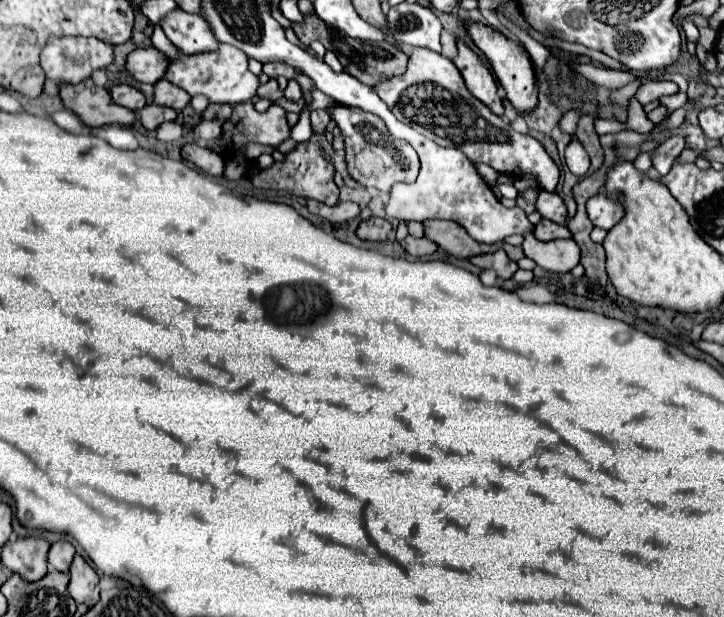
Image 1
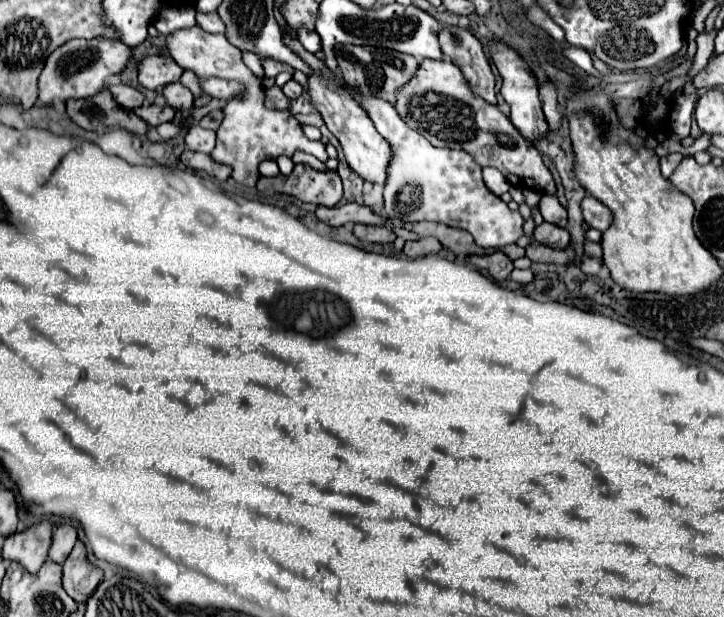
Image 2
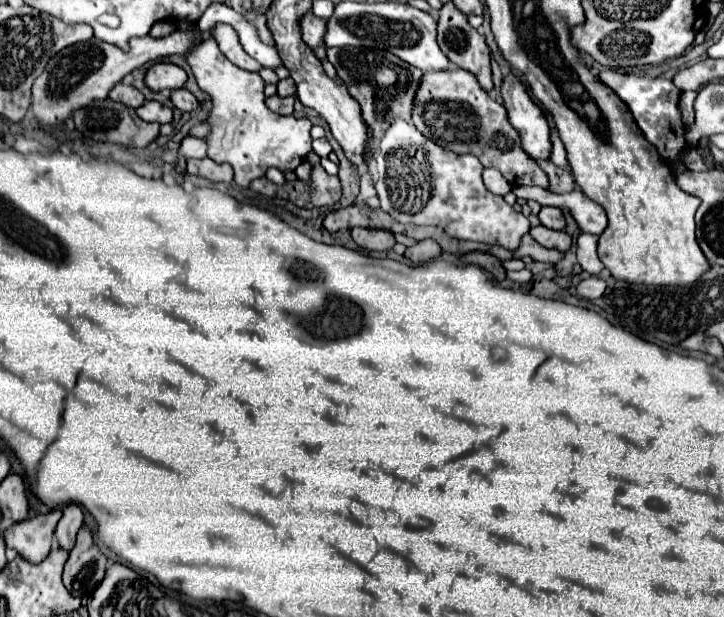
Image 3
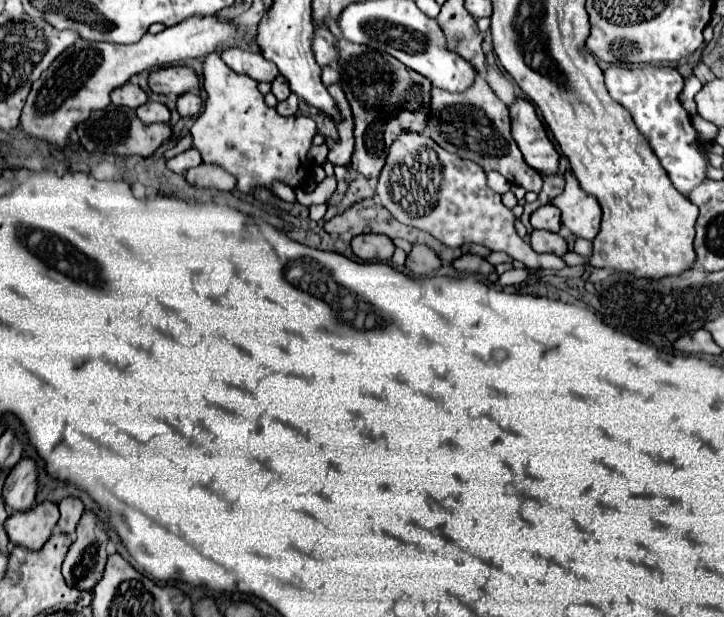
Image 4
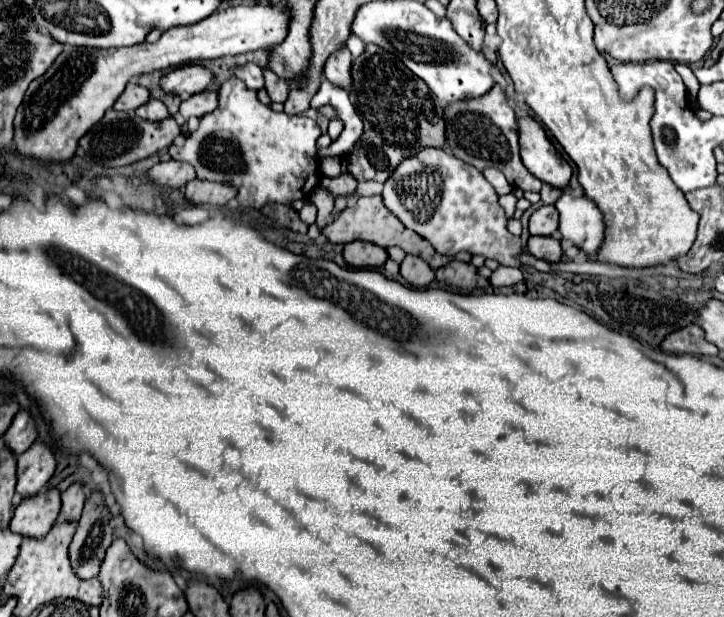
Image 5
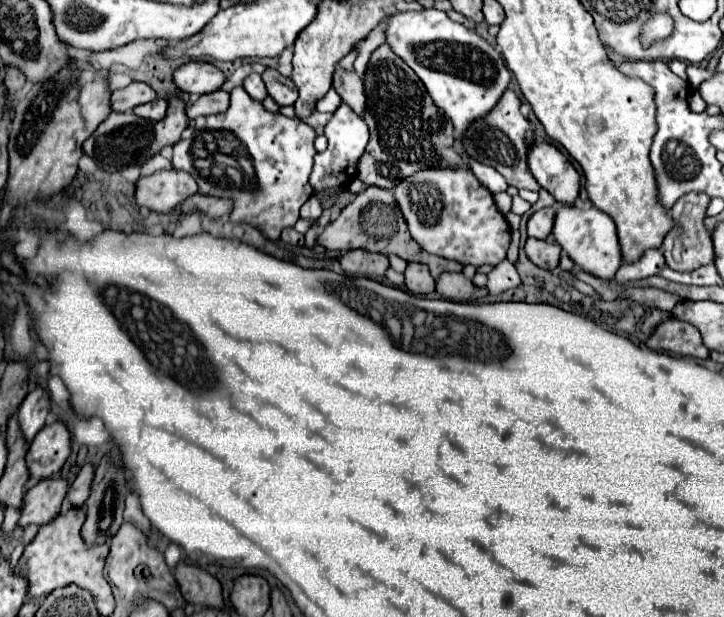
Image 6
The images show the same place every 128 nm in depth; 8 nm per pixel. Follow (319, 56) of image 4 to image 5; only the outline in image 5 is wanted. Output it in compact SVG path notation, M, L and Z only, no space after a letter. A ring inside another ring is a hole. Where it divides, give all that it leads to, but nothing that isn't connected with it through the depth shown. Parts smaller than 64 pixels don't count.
M342 46L342 48L338 48L336 52L332 52L330 58L324 62L324 76L326 76L332 84L348 90L348 88L352 86L350 68L352 68L350 50L348 50L346 46Z

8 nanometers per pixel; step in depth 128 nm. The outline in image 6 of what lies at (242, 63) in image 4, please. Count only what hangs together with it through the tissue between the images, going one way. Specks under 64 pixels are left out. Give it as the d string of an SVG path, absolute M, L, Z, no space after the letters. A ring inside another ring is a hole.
M252 72L246 80L244 80L244 90L252 96L252 98L256 98L256 100L264 100L268 94L266 94L266 86L264 86L264 82L262 82L262 78L260 78L260 74L256 74L256 72Z

